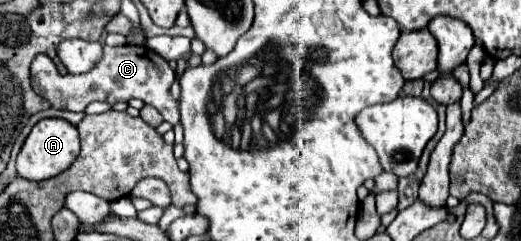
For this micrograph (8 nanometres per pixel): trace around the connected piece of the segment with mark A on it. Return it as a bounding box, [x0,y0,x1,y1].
[17,119,79,181]

